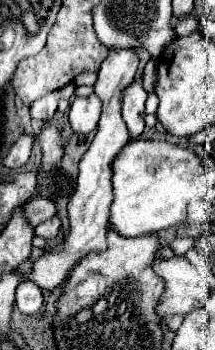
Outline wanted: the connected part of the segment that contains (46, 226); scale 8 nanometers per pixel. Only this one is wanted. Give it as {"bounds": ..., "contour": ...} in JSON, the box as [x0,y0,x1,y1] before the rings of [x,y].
{"bounds":[35,215,61,239],"contour":[[[58,215],[53,216],[51,219],[47,219],[45,223],[37,225],[35,227],[35,235],[41,235],[45,239],[51,239],[57,237],[61,228],[61,220]]]}

